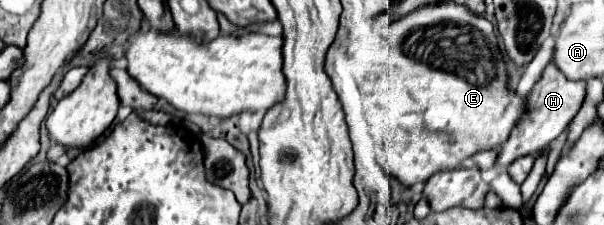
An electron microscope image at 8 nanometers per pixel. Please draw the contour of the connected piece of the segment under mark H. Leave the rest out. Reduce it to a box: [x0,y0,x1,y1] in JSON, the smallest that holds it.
[496,62,586,168]

